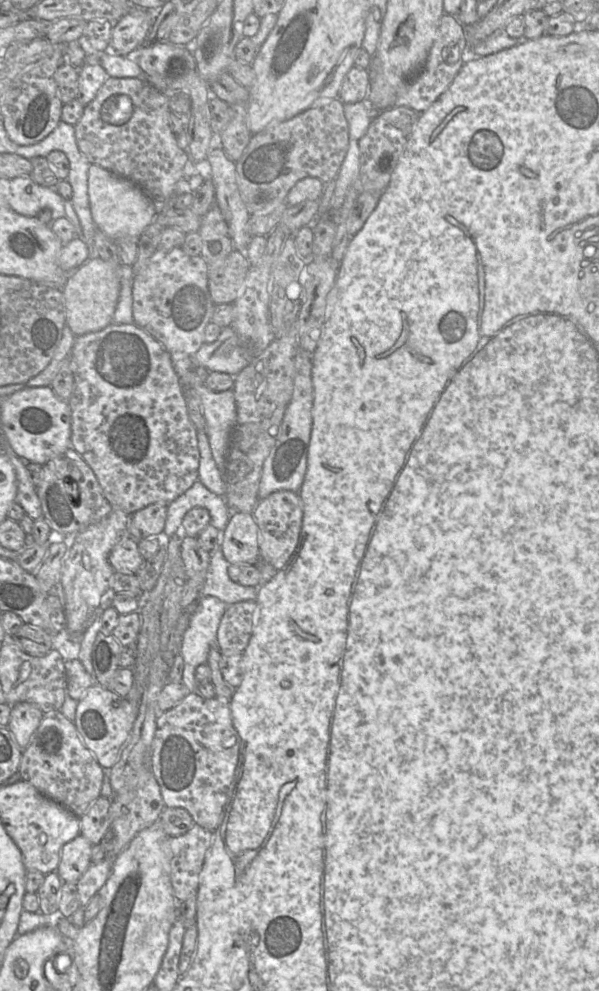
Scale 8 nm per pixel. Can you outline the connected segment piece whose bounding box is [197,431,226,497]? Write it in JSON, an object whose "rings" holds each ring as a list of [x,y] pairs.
{"rings":[[[197,431],[198,449],[200,454],[198,480],[212,493],[225,497],[226,484],[217,467],[205,431]]]}

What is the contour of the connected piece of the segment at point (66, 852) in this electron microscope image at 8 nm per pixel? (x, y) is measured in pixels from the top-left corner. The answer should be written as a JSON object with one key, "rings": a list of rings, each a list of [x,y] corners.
{"rings":[[[82,834],[63,846],[56,873],[64,883],[77,884],[91,864],[92,846]]]}

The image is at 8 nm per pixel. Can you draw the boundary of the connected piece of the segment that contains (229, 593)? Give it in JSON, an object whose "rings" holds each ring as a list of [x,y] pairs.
{"rings":[[[218,544],[210,553],[210,565],[201,588],[201,596],[214,596],[227,605],[241,601],[256,601],[258,587],[242,586],[233,582],[228,575],[229,562],[225,559],[221,545]]]}

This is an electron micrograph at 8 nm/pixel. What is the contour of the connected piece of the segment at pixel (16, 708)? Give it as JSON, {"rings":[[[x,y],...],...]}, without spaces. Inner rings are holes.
{"rings":[[[20,702],[11,705],[8,730],[20,748],[24,749],[38,728],[44,713],[35,705]]]}

